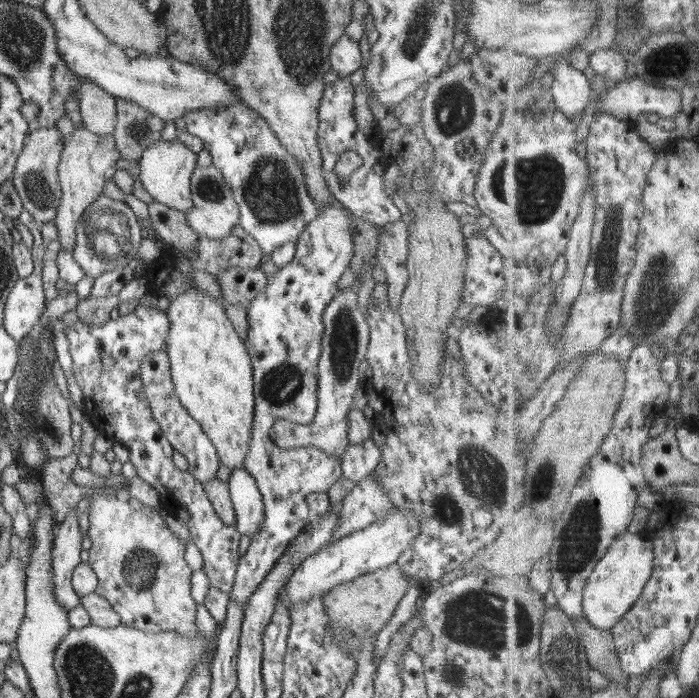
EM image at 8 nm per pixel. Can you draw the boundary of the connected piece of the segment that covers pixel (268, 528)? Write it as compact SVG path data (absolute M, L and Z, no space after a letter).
M328 205L324 211L319 212L318 217L308 225L303 230L303 233L299 236L299 239L295 243L294 258L292 262L286 264L282 268L279 268L274 275L267 276L268 282L264 287L263 292L261 292L256 298L249 304L247 309L247 321L249 322L248 336L244 339L245 345L247 348L248 355L251 357L251 365L253 366L253 395L255 398L254 403L254 418L252 423L251 437L249 438L249 453L244 459L243 466L245 469L254 477L256 481L256 486L259 488L260 494L262 495L262 500L264 503L264 520L259 528L259 531L251 538L250 546L248 546L248 551L244 556L239 559L238 570L235 576L235 584L229 594L229 602L237 602L244 612L245 604L248 602L248 598L258 590L258 586L264 582L264 578L268 576L270 569L274 568L274 564L283 556L284 552L288 548L289 542L295 538L307 526L307 520L309 520L308 514L310 514L310 508L308 503L306 503L306 498L309 494L314 494L314 492L327 492L330 486L335 486L338 479L343 477L343 470L340 465L340 456L329 456L316 448L316 446L296 446L295 449L280 449L276 446L272 438L270 437L270 428L276 420L288 419L296 424L310 424L314 420L317 409L317 394L318 394L318 361L320 359L320 354L322 351L323 345L323 334L324 334L324 325L323 325L323 314L324 309L328 306L328 303L334 298L334 293L336 292L338 280L342 278L342 273L346 268L349 267L349 262L352 260L354 245L352 242L352 214L343 207L332 207Z

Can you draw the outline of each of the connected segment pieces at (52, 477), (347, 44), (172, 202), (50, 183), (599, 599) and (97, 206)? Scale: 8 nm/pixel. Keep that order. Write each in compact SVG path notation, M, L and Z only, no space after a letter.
M77 445L72 454L61 459L46 459L42 466L43 490L45 490L45 496L54 511L56 530L67 517L70 509L85 496L90 496L88 488L76 485L70 479L72 469L77 465L79 452L81 452L81 448L78 448Z
M341 36L330 49L329 61L332 69L341 77L350 76L364 64L358 41Z
M179 139L160 140L144 150L139 160L139 179L155 202L186 214L192 209L191 176L197 167L197 159L198 154L192 152Z
M57 128L38 129L29 132L24 149L18 156L13 174L13 183L18 191L24 209L34 220L48 223L55 219L61 202L58 165L64 151L64 137Z
M639 533L624 534L599 563L585 591L585 612L589 621L604 630L613 630L644 597L656 571L656 542Z
M102 194L84 210L76 229L74 260L85 274L96 279L116 267L123 267L138 256L142 231L137 217L125 201L113 200Z

